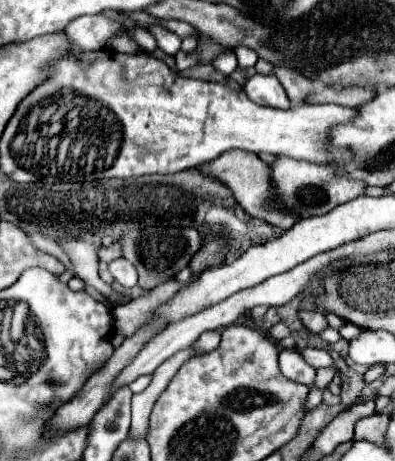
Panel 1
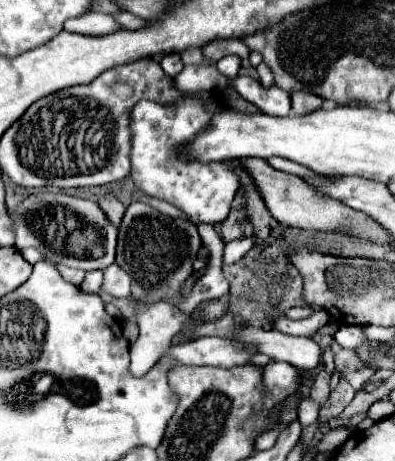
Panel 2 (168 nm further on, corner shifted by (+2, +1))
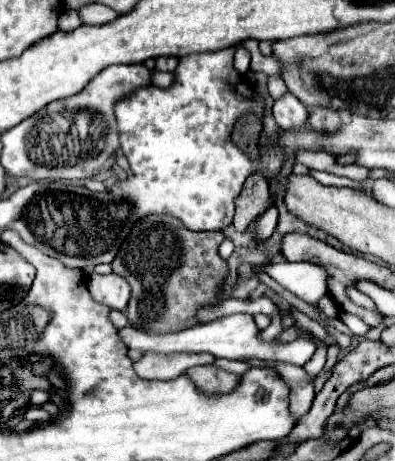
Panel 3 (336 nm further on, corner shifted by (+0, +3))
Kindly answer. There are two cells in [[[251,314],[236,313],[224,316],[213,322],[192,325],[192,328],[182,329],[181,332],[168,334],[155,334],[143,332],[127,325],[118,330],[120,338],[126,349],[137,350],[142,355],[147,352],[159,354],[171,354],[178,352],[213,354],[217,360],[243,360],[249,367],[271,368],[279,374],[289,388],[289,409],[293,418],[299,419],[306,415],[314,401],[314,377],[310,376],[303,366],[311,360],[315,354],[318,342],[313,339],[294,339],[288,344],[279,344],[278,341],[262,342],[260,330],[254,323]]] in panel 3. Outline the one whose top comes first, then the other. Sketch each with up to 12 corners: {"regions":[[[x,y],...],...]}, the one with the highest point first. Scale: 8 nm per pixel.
{"regions":[[[251,314],[181,332],[118,330],[126,349],[207,352],[217,360],[259,359],[303,367],[318,342],[262,342]],[[243,359],[249,367],[271,368],[289,388],[293,418],[314,401],[314,377],[303,367]]]}

